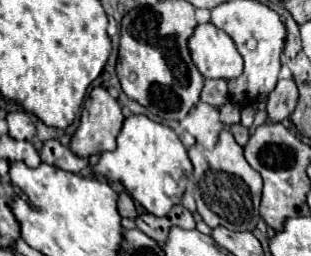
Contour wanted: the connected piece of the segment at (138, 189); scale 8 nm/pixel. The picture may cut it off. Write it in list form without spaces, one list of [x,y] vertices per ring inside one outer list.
[[[129,116],[117,136],[117,150],[103,152],[95,166],[81,171],[83,176],[103,176],[109,182],[119,182],[125,192],[153,216],[167,216],[181,202],[193,164],[187,148],[181,144],[173,128],[153,122],[147,116]]]

